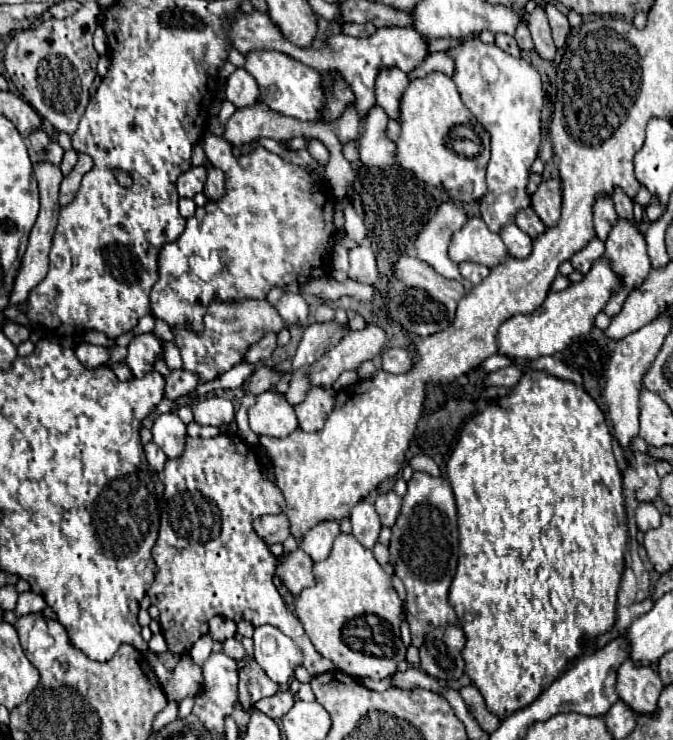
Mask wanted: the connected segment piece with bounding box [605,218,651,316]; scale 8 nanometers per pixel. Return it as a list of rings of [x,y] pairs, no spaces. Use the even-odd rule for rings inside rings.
[[[621,218],[609,232],[605,248],[605,256],[613,262],[613,270],[617,270],[617,274],[621,274],[621,282],[625,282],[625,290],[621,290],[621,294],[613,294],[605,306],[605,314],[615,316],[625,304],[625,294],[629,294],[629,290],[637,290],[637,286],[645,282],[651,272],[651,262],[643,234]]]

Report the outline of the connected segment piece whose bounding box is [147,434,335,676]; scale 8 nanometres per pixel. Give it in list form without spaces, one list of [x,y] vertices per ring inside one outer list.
[[[219,434],[215,438],[187,438],[185,452],[179,458],[167,460],[163,468],[165,484],[165,508],[161,512],[159,538],[153,548],[153,560],[157,564],[157,574],[147,590],[151,602],[159,608],[163,636],[169,644],[169,652],[185,654],[191,646],[207,634],[209,620],[213,616],[231,618],[233,622],[247,620],[253,626],[271,624],[287,634],[303,652],[303,666],[313,674],[331,672],[335,666],[323,658],[311,644],[297,616],[287,610],[283,598],[273,586],[275,576],[275,556],[271,554],[267,542],[259,538],[253,530],[253,520],[265,514],[279,514],[285,508],[285,498],[281,490],[263,476],[263,468],[255,452],[239,438]]]

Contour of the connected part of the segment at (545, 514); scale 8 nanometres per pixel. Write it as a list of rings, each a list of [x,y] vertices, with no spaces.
[[[500,354],[487,358],[480,367],[489,373],[509,365],[515,365],[521,370],[521,380],[517,382],[517,386],[513,386],[507,392],[505,398],[491,402],[485,410],[481,410],[479,414],[475,414],[471,420],[465,422],[461,430],[461,438],[447,460],[447,480],[457,500],[458,533],[459,544],[461,544],[457,574],[449,588],[449,604],[455,608],[463,632],[467,636],[467,644],[463,648],[465,672],[471,676],[473,684],[483,694],[487,708],[499,718],[511,716],[519,708],[525,708],[531,702],[535,702],[541,696],[541,690],[545,690],[545,686],[551,686],[553,680],[561,676],[565,664],[583,652],[583,642],[589,642],[595,636],[601,636],[613,628],[617,590],[625,568],[623,556],[627,550],[627,524],[625,524],[621,470],[613,454],[613,440],[611,440],[609,426],[597,402],[583,390],[583,386],[577,386],[571,380],[557,378],[543,370],[533,370]]]

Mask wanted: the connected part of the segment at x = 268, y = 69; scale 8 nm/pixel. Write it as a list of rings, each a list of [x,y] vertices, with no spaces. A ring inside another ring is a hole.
[[[251,50],[245,56],[245,70],[257,80],[261,90],[261,102],[265,102],[271,110],[309,122],[323,112],[323,90],[321,90],[321,74],[287,54],[277,50]]]

